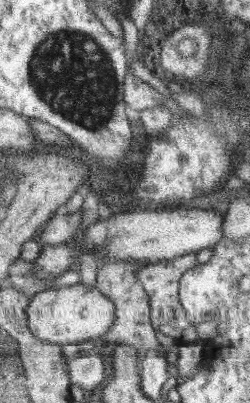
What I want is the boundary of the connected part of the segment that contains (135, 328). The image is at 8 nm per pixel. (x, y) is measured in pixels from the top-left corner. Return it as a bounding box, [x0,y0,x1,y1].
[96,260,178,364]

